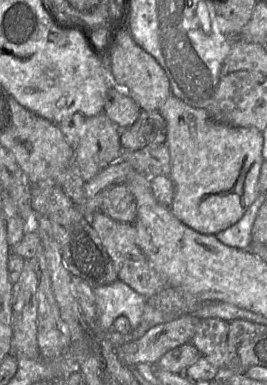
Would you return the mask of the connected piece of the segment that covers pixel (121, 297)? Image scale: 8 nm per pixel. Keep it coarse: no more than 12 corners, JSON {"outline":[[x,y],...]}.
{"outline":[[127,284],[93,289],[96,327],[108,332],[119,316],[132,328],[146,300]]}

